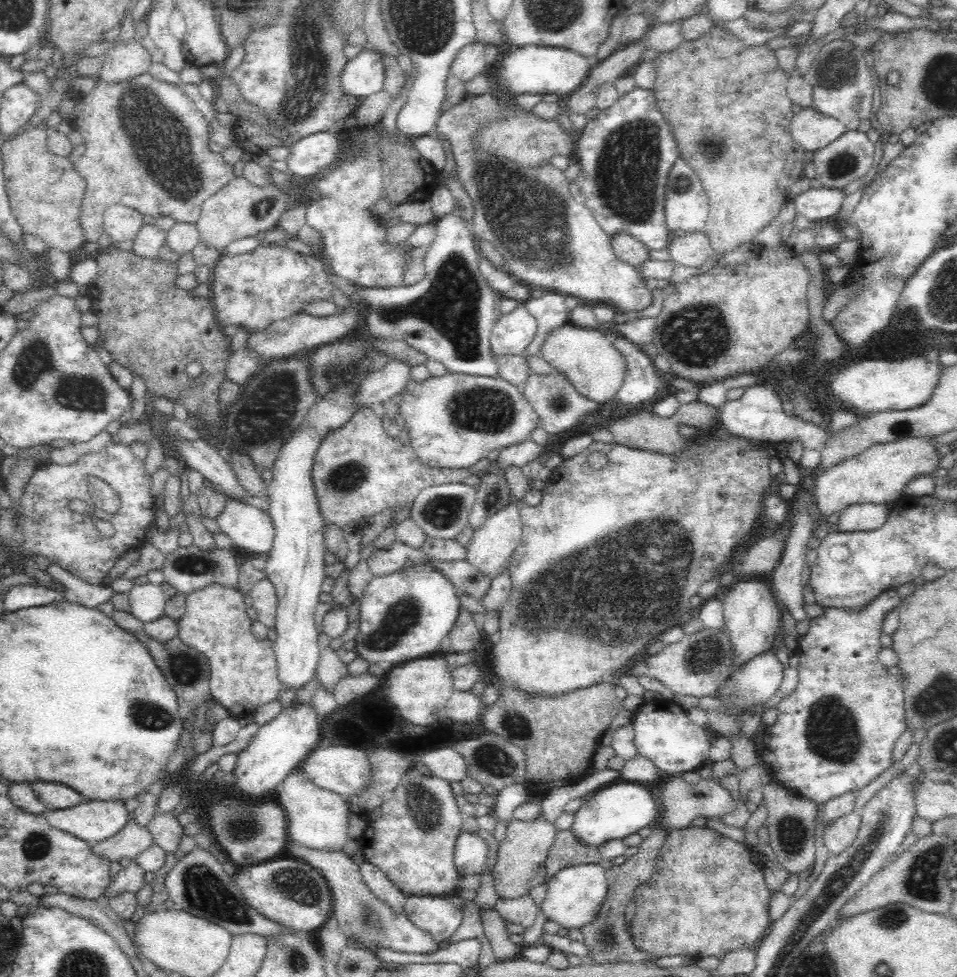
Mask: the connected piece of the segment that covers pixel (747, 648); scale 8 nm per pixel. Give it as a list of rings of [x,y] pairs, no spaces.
[[[743,578],[726,589],[720,590],[726,629],[730,632],[730,642],[735,666],[754,658],[760,652],[771,651],[781,630],[781,605],[777,602],[771,586],[760,579]]]

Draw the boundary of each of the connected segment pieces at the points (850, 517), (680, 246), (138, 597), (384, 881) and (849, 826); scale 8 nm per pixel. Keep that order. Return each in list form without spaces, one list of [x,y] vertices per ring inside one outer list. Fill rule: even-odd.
[[[882,503],[855,504],[840,511],[838,522],[833,526],[840,532],[873,531],[876,530],[888,516],[890,507]]]
[[[678,233],[674,234],[668,246],[669,260],[676,266],[698,268],[712,255],[712,247],[708,243],[706,233]]]
[[[148,581],[145,584],[133,585],[127,592],[130,612],[143,624],[153,622],[165,614],[167,596],[158,584]]]
[[[363,864],[359,866],[359,870],[363,882],[374,897],[390,906],[396,915],[403,912],[407,896],[392,883],[392,880],[383,875],[376,866]]]
[[[853,810],[836,821],[824,824],[822,839],[831,855],[845,852],[856,839],[861,826],[859,810]]]

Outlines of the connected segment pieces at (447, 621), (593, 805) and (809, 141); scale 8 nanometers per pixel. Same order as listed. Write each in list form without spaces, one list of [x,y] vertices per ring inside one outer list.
[[[416,565],[374,577],[360,601],[360,625],[354,638],[356,656],[368,661],[403,662],[436,652],[456,623],[460,601],[446,575],[430,565]]]
[[[620,782],[602,788],[586,797],[586,801],[575,812],[572,833],[582,843],[598,847],[610,840],[624,839],[638,833],[640,829],[653,826],[661,812],[661,806],[654,794],[653,786],[642,786],[632,782]]]
[[[810,107],[794,114],[790,132],[793,140],[804,151],[814,152],[840,138],[840,135],[846,132],[846,125]]]

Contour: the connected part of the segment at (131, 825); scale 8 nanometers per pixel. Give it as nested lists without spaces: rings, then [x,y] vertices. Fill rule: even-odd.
[[[130,820],[116,836],[91,844],[91,850],[95,856],[116,864],[124,858],[135,860],[150,846],[153,846],[153,839],[149,830]]]

